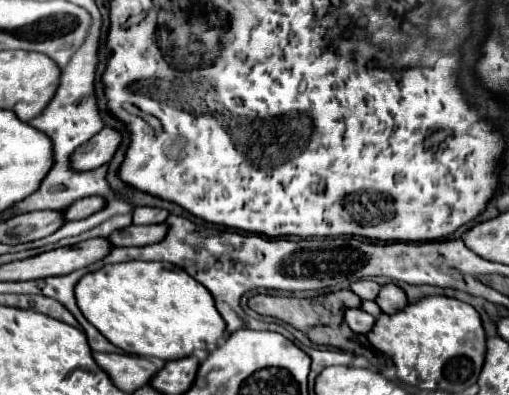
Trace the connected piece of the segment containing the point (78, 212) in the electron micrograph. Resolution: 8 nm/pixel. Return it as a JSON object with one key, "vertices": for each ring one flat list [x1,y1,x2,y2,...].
{"vertices":[[85,197,75,201,75,205,65,209,65,219,67,221,77,221,77,219,85,219,93,213,97,213,99,209,103,209,107,205,107,201,103,197]]}

